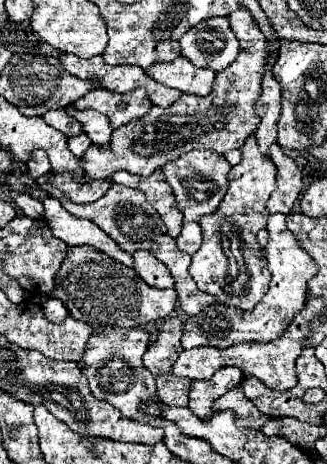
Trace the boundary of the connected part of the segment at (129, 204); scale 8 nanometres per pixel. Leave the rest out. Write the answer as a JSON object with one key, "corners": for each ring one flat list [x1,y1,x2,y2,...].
{"corners":[[52,173,38,177,38,179,36,179,38,187,44,189,44,191,48,191,52,197,60,199,62,207,64,207,68,213,72,213,74,217,82,217,82,219,88,219,88,221,96,223,104,233,108,233,108,235,118,243,118,247,120,247,122,251,134,253,134,251,138,251,138,249,144,249,144,251,150,251,156,259,160,259,160,261,170,269,170,273,172,273,172,277,174,277,174,289,178,291,180,307,182,307,182,311,184,311,188,317,194,317,194,315,198,315,202,309,206,309,206,307,210,307,212,303,216,303,210,293,202,293,202,291,196,287,192,275,188,273,190,257,188,257,184,251,180,251,180,249,176,247,176,241,166,233,166,227,164,227,162,219,160,219,156,213,144,211,144,209,154,209,154,207,146,201,146,197,144,197,142,191,114,183,114,187,110,187,110,189,106,191,106,195,102,195,102,199,98,199,98,201,94,201,94,203,88,203,88,205,78,205,78,203,70,203,60,191,56,191,54,187,50,187,50,185,46,183,48,177,52,177]]}

